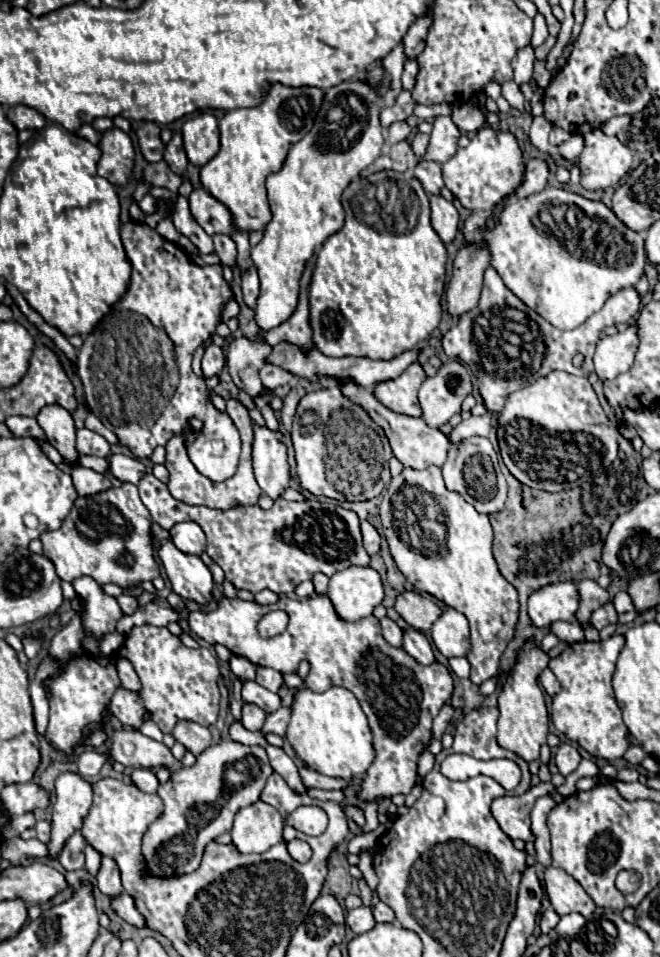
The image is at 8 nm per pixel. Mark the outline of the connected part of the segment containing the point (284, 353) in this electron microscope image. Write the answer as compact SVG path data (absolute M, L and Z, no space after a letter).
M276 344L270 358L268 358L268 362L280 364L284 370L288 370L296 376L304 376L304 378L354 378L358 384L364 384L368 390L372 390L380 380L392 380L392 378L400 376L400 372L404 372L404 368L408 368L416 360L418 360L416 350L406 350L390 360L370 360L370 358L356 358L356 356L330 358L330 356L324 356L320 350L312 350L308 356L304 356L300 352L300 348L296 348L294 344Z

